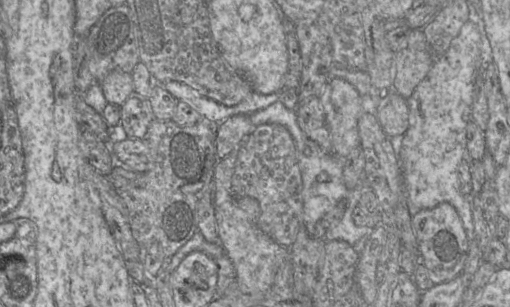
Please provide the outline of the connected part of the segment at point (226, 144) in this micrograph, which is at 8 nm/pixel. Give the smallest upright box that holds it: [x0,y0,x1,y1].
[215,114,255,159]

